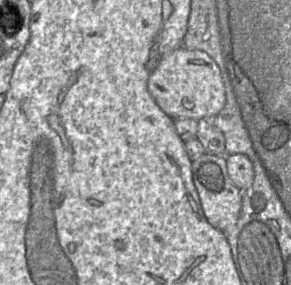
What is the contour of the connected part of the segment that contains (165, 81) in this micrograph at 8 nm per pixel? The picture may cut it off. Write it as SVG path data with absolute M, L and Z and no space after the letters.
M184 46L161 59L150 74L147 87L158 107L173 120L215 118L226 101L224 84L215 61L202 50L188 50Z

